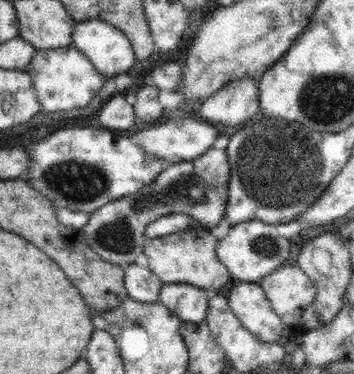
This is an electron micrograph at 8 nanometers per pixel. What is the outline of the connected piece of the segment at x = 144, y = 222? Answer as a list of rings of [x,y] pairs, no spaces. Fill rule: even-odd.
[[[210,147],[203,155],[189,161],[166,165],[150,183],[120,200],[110,202],[89,214],[81,236],[105,262],[126,268],[140,264],[147,267],[144,245],[146,228],[162,216],[181,213],[190,216],[199,227],[210,230],[224,222],[227,210],[229,160],[226,149]]]

